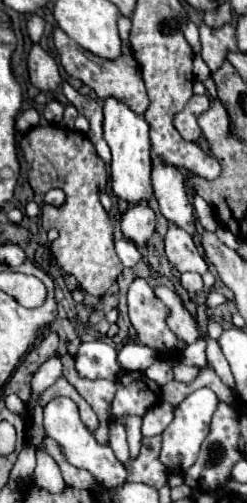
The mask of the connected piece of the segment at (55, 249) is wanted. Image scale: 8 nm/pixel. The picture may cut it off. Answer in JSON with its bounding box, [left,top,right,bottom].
[19,125,123,297]

